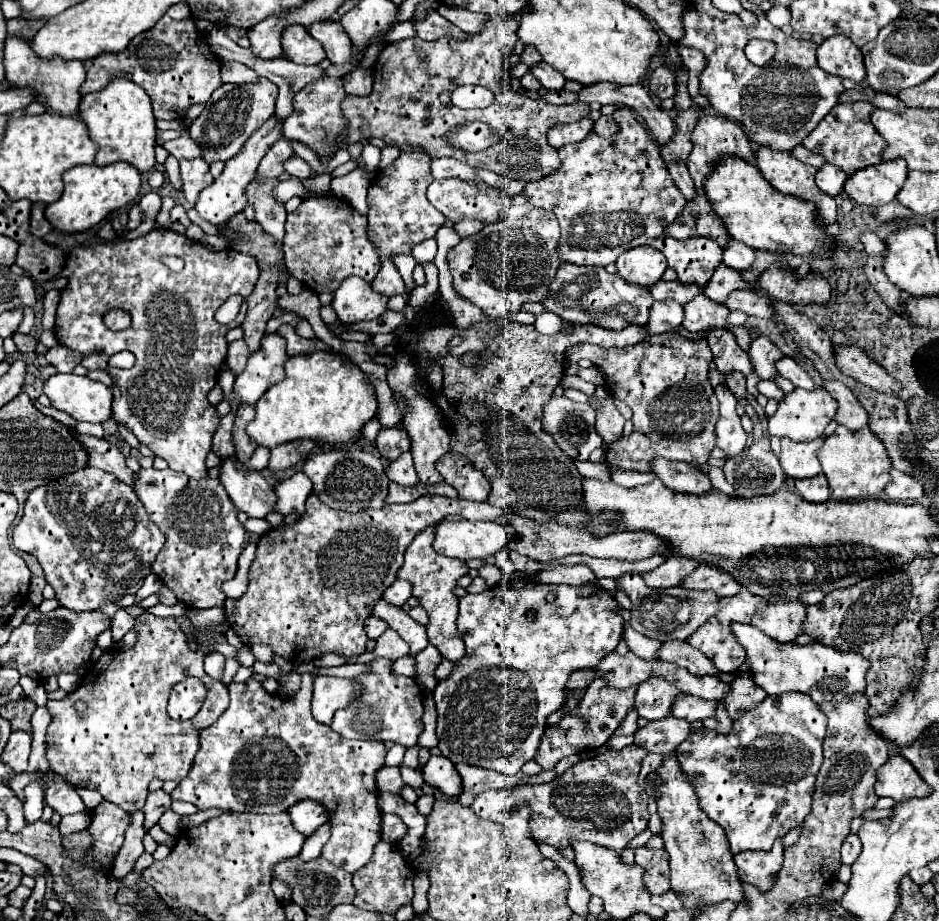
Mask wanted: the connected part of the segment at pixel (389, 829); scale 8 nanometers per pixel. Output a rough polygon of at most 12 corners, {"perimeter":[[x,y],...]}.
{"perimeter":[[394,814],[382,816],[382,838],[396,846],[406,826]]}

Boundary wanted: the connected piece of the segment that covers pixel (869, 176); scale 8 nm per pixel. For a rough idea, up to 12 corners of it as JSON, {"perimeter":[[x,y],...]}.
{"perimeter":[[904,160],[852,174],[844,192],[856,204],[884,206],[904,186]]}

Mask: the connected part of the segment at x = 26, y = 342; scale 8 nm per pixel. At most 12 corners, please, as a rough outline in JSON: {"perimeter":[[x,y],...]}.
{"perimeter":[[14,334],[14,344],[22,354],[34,352],[36,338]]}

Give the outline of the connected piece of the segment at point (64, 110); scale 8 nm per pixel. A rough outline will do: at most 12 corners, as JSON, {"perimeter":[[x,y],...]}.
{"perimeter":[[8,36],[6,80],[76,118],[82,62],[42,62]]}

